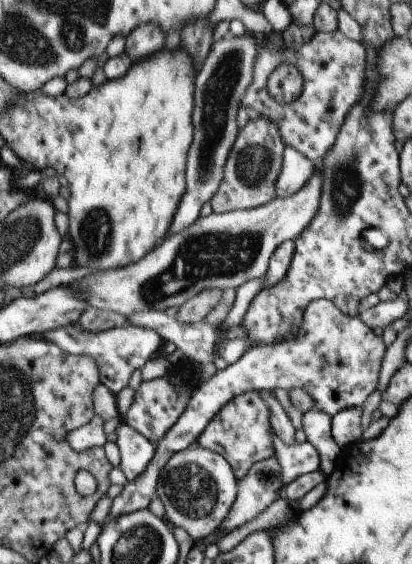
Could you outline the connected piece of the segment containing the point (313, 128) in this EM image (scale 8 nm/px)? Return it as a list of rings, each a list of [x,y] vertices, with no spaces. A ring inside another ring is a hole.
[[[338,29],[332,32],[314,32],[313,37],[300,47],[280,49],[277,55],[271,55],[264,46],[265,41],[259,35],[253,39],[258,45],[258,55],[252,67],[252,82],[246,87],[245,93],[240,101],[240,107],[248,109],[250,116],[263,116],[277,125],[282,142],[285,146],[291,146],[296,152],[306,157],[313,165],[322,163],[323,154],[333,145],[341,124],[350,109],[362,96],[362,90],[366,85],[366,51],[364,47],[352,39],[346,38]],[[280,63],[289,63],[302,77],[300,94],[293,101],[282,103],[276,102],[265,89],[267,77],[273,73],[273,69]]]

